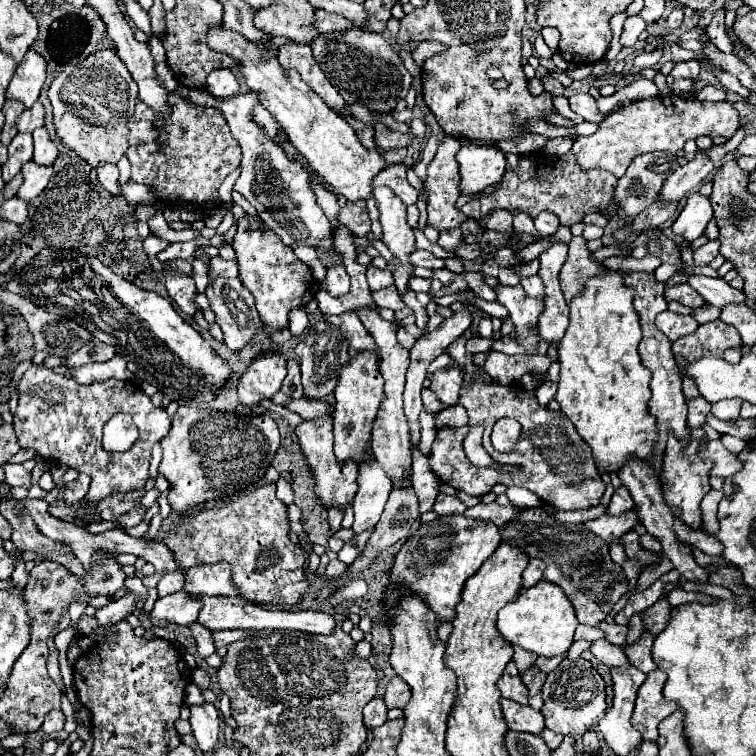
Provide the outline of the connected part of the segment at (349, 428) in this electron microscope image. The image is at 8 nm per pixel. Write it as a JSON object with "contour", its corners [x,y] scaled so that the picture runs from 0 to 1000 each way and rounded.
{"contour":[[[471,470],[460,478],[460,485],[450,493],[447,509],[442,515],[444,522],[444,549],[442,549],[442,602],[450,615],[458,610],[468,612],[492,612],[492,591],[489,591],[489,575],[492,575],[492,560],[497,554],[497,546],[503,541],[503,533],[508,530],[508,501],[500,491],[497,470]]]}

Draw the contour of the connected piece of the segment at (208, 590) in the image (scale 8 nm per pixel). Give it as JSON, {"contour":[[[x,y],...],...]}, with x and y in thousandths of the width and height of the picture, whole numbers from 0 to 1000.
{"contour":[[[280,745],[280,747],[259,747],[243,761],[246,774],[243,782],[251,787],[296,787],[312,790],[315,776],[307,771],[307,758],[302,745]]]}

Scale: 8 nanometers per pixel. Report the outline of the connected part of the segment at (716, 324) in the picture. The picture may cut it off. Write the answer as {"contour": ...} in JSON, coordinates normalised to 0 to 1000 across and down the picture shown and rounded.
{"contour":[[[952,422],[926,430],[910,446],[889,454],[889,467],[894,472],[894,483],[905,488],[918,475],[929,472],[955,472],[960,462],[979,462],[981,448],[979,440],[968,433],[955,427]]]}

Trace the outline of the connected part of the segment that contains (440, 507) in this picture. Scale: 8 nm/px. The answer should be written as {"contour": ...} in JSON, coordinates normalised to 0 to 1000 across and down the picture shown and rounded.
{"contour":[[[582,652],[579,657],[577,657],[577,665],[574,665],[574,676],[579,679],[579,681],[608,681],[608,679],[614,679],[616,676],[616,668],[611,665],[611,663],[606,663],[601,655],[587,655],[587,652]]]}

